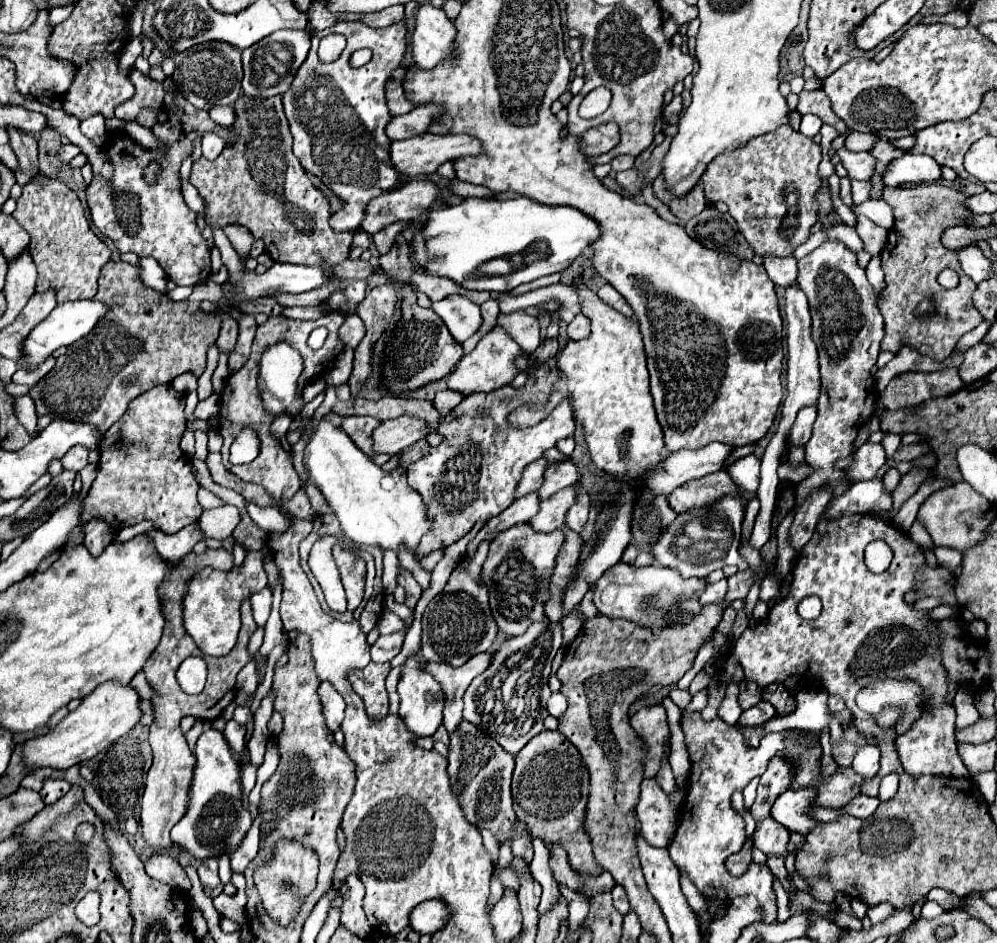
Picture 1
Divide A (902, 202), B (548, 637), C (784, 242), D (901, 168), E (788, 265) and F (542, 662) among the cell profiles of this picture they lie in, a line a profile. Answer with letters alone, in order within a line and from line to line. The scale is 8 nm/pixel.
A
B F
C
D
E

